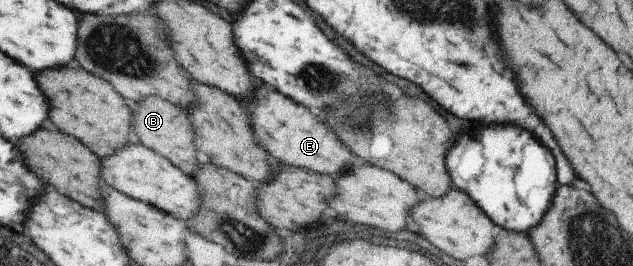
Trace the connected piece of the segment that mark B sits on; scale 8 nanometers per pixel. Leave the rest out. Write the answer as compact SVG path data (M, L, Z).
M145 96L139 102L128 103L131 107L131 116L133 116L130 132L134 141L154 150L181 172L193 177L197 164L200 162L200 155L193 146L193 128L184 109L180 109L159 96Z

